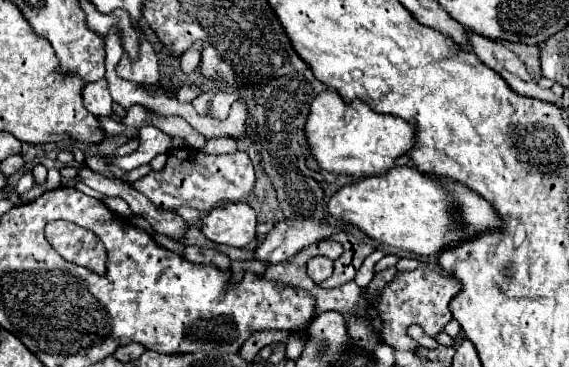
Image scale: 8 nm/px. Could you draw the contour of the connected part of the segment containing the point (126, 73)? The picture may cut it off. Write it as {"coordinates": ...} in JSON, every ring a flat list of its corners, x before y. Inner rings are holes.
{"coordinates":[[140,41,140,57,138,61,128,61,128,57,124,55,122,61,116,67,118,75,126,81,138,83,138,85,150,85,160,81,160,69,158,69,158,57,154,53,154,47,146,41]]}

